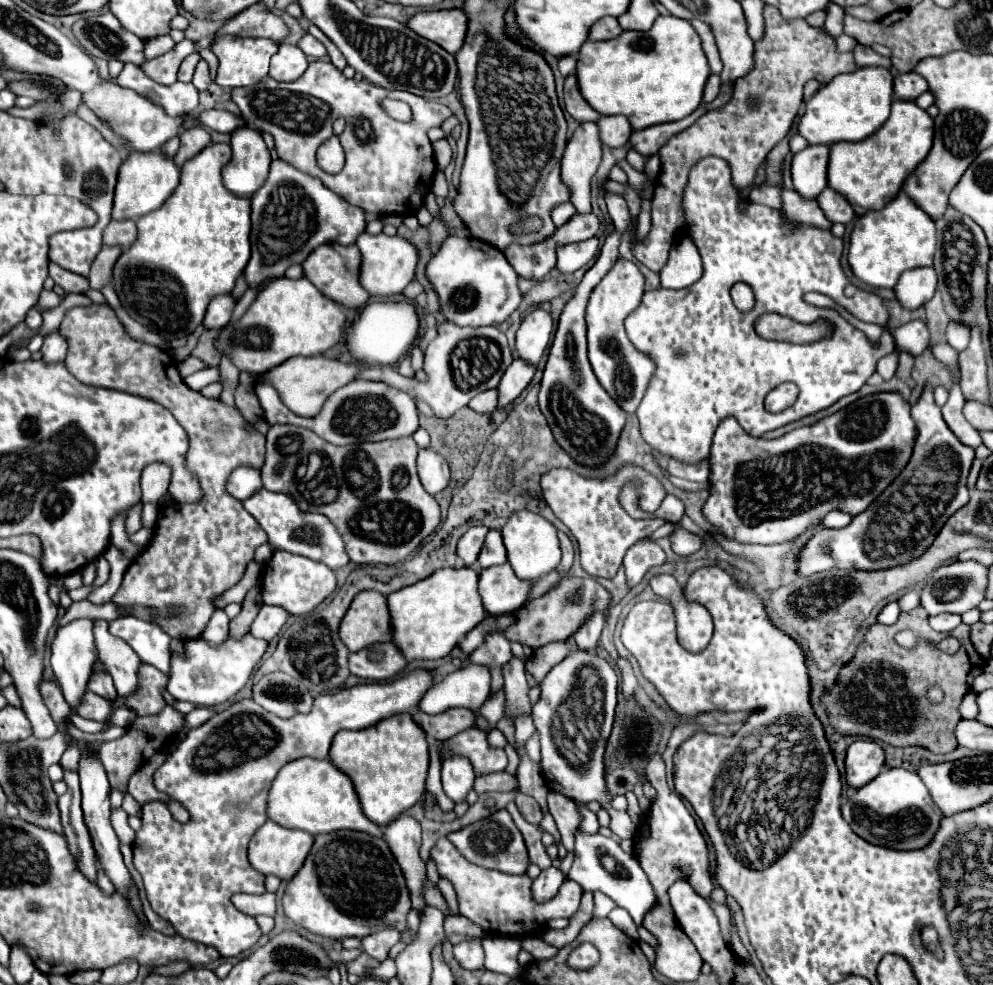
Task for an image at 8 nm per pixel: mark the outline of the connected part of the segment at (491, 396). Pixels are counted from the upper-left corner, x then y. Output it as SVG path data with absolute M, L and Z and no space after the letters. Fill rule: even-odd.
M488 390L488 392L482 392L480 396L472 398L468 406L480 414L488 414L488 412L496 410L496 398L498 398L496 390Z

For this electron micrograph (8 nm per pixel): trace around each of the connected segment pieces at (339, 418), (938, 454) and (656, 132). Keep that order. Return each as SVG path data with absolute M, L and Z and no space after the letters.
M352 380L350 384L336 390L324 404L318 416L302 418L290 412L278 398L278 392L268 384L256 384L258 400L264 408L266 422L272 424L296 424L308 430L314 430L320 438L336 444L358 444L358 442L376 442L388 438L404 438L412 436L418 430L418 408L416 402L402 390L392 388L384 382L366 382L366 380Z
M926 384L922 396L912 406L916 422L916 444L908 466L860 516L844 528L818 526L814 536L802 546L796 558L796 574L810 576L830 568L880 570L910 562L934 540L942 524L968 502L966 478L974 460L974 450L964 446L942 420L934 402L932 386Z
M702 102L688 118L680 120L680 122L666 122L666 124L660 124L660 126L652 126L652 128L644 128L640 132L634 132L630 136L630 146L640 152L644 158L650 158L654 154L660 152L660 148L664 146L664 142L668 138L672 138L672 134L678 134L682 130L686 130L688 126L692 126L698 118L702 118L706 114L706 102Z

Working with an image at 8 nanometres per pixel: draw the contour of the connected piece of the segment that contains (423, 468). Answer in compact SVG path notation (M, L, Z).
M420 448L418 452L418 476L428 494L442 492L450 482L450 468L444 456L432 448Z

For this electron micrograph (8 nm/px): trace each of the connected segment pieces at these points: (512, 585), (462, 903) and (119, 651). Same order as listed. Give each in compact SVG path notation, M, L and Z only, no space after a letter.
M506 562L502 566L492 566L480 570L478 592L488 614L506 614L518 610L530 590L530 582L516 578L512 566Z
M448 838L438 840L438 844L432 848L430 858L436 862L440 876L448 878L454 884L460 914L464 914L468 920L478 924L486 934L492 936L536 934L540 928L548 924L548 920L560 916L574 916L576 910L580 908L580 898L582 898L580 884L566 880L554 898L546 902L536 902L532 896L532 878L528 874L514 876L490 868L480 868L468 862Z
M96 620L94 636L96 636L98 660L114 678L114 686L118 694L120 696L132 694L138 684L136 678L136 670L140 666L138 654L124 640L110 634L106 620Z

